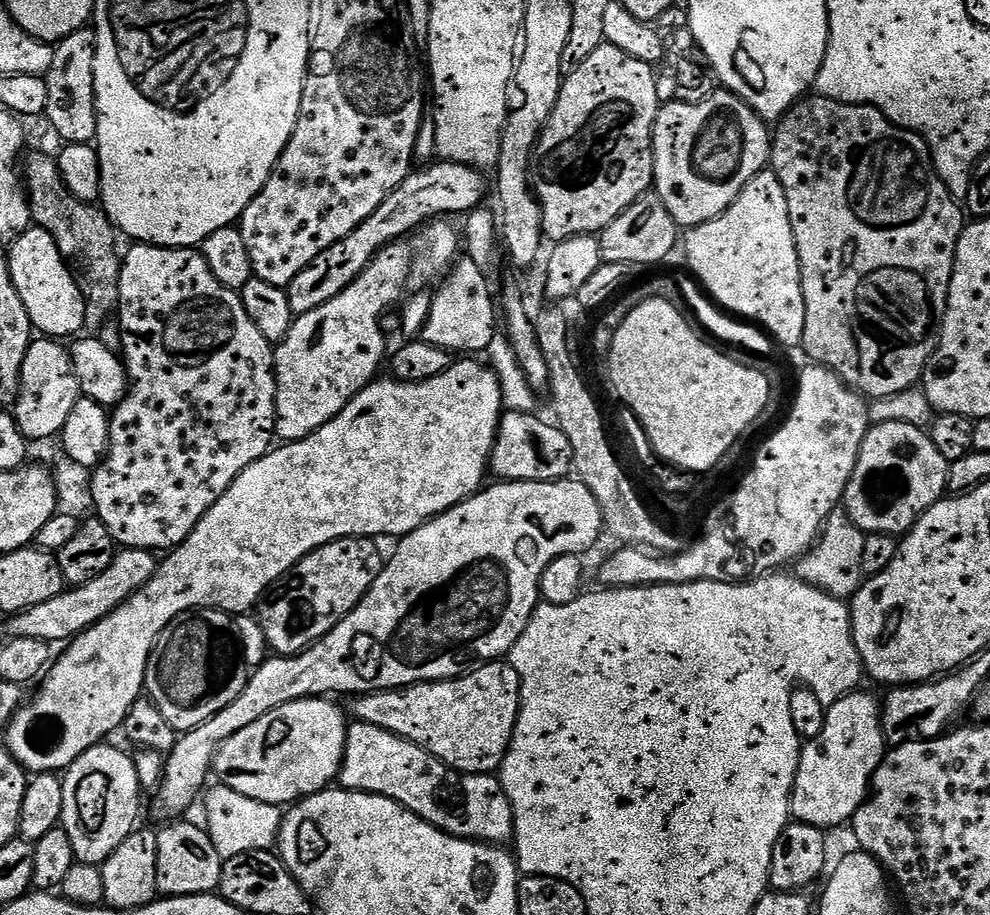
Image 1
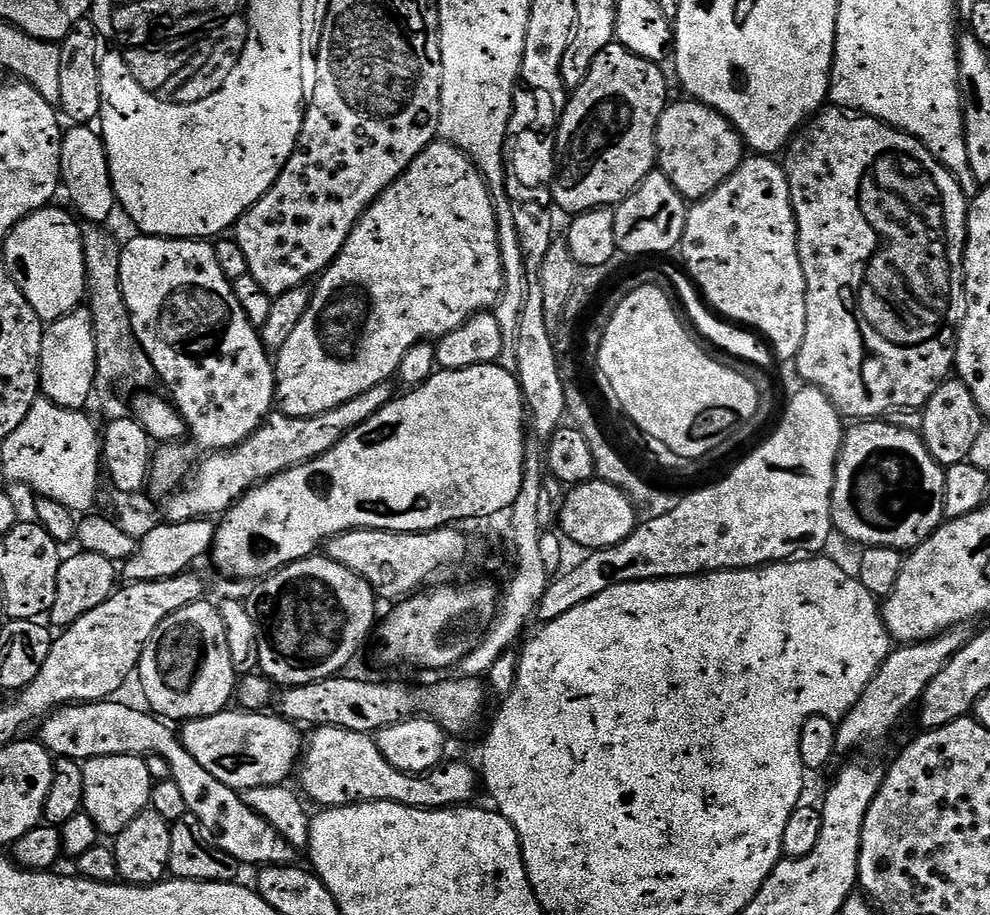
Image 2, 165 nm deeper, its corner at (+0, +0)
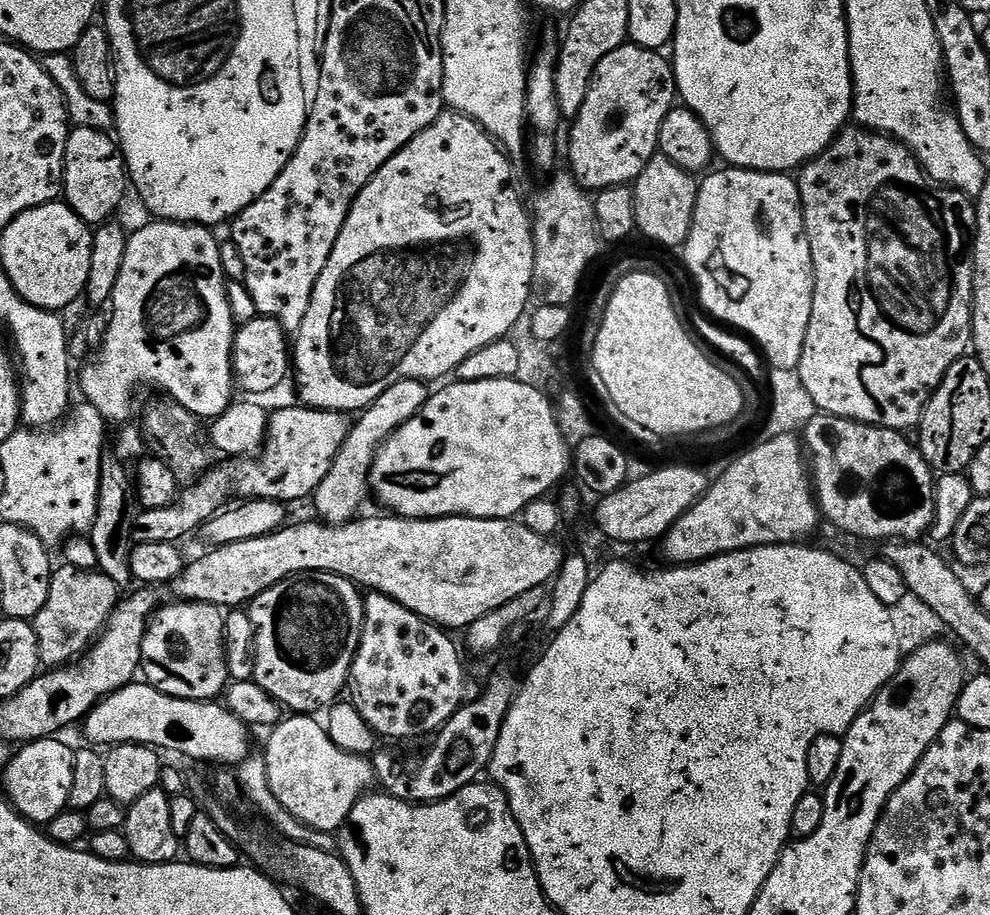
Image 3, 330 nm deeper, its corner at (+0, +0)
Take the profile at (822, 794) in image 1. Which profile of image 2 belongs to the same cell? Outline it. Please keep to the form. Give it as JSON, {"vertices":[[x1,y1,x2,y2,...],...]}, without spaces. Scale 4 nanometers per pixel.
{"vertices":[[964,626,949,628,940,636,935,636,932,640,925,640,923,644,906,644,897,647,889,652,888,661,881,666,878,674,866,686,862,698,853,708,844,715,844,719,839,721,836,729,836,746,841,753,852,752,855,748,860,748,863,744,876,744,879,740,884,740,892,732,892,727,904,716,904,711,908,707,919,705,920,697,923,696,926,686,966,646,970,639,969,629]]}

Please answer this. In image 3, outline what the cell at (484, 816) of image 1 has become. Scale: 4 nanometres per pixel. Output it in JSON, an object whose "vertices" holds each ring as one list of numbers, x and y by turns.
{"vertices":[[292,714,267,733,268,749,263,749,266,774,274,797,296,820,315,831,339,833,348,823,350,810,376,780,371,759,355,756,355,751,335,744,327,727,312,714]]}

